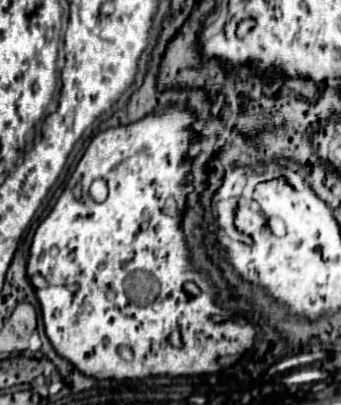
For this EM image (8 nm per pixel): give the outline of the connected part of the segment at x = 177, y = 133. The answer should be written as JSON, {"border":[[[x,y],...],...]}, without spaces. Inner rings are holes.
{"border":[[[174,105],[160,115],[148,115],[132,125],[98,133],[90,141],[58,203],[32,237],[26,271],[28,275],[40,273],[48,283],[46,289],[36,293],[46,335],[56,353],[88,377],[144,379],[156,375],[216,373],[222,367],[232,365],[250,345],[250,333],[246,327],[234,323],[230,311],[222,311],[214,305],[214,289],[204,273],[194,273],[188,251],[184,251],[180,223],[184,197],[192,188],[193,173],[189,168],[182,170],[180,167],[180,153],[188,151],[198,136],[198,133],[190,131],[190,125],[192,115],[180,105]],[[98,177],[108,181],[110,199],[104,203],[94,203],[88,197],[90,183]],[[78,179],[81,179],[80,191],[76,191]],[[186,281],[194,281],[200,287],[198,297],[188,297],[184,293]],[[176,329],[180,329],[182,337],[180,349],[176,349],[170,341],[170,335]],[[120,345],[128,345],[134,351],[132,361],[124,361],[118,355],[116,349]]]}

